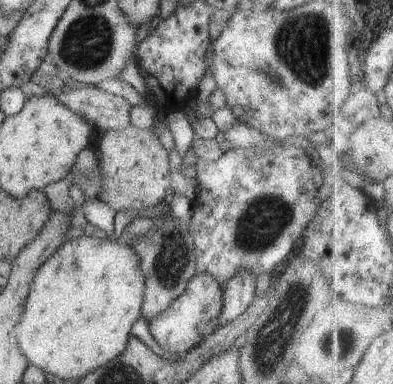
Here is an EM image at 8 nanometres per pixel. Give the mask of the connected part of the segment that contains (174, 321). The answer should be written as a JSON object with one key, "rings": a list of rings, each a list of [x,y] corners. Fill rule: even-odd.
{"rings":[[[195,273],[187,287],[167,306],[148,322],[149,333],[160,348],[173,355],[180,355],[194,348],[203,338],[214,332],[221,322],[219,316],[223,303],[221,284],[206,273]]]}

